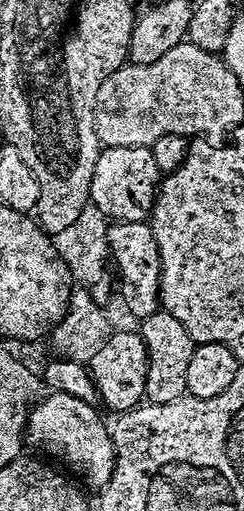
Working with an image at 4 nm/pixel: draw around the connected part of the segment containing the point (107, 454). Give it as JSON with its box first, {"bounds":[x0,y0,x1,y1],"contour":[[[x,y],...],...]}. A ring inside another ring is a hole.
{"bounds":[27,392,114,491],"contour":[[[49,392],[47,396],[45,401],[37,400],[29,408],[27,440],[33,441],[38,448],[45,449],[49,453],[47,454],[49,458],[57,457],[52,459],[61,466],[69,465],[77,473],[75,476],[85,486],[88,484],[92,491],[99,491],[107,483],[113,471],[114,455],[109,426],[106,421],[104,425],[103,419],[96,414],[95,404],[74,399],[74,395],[65,393]]]}

